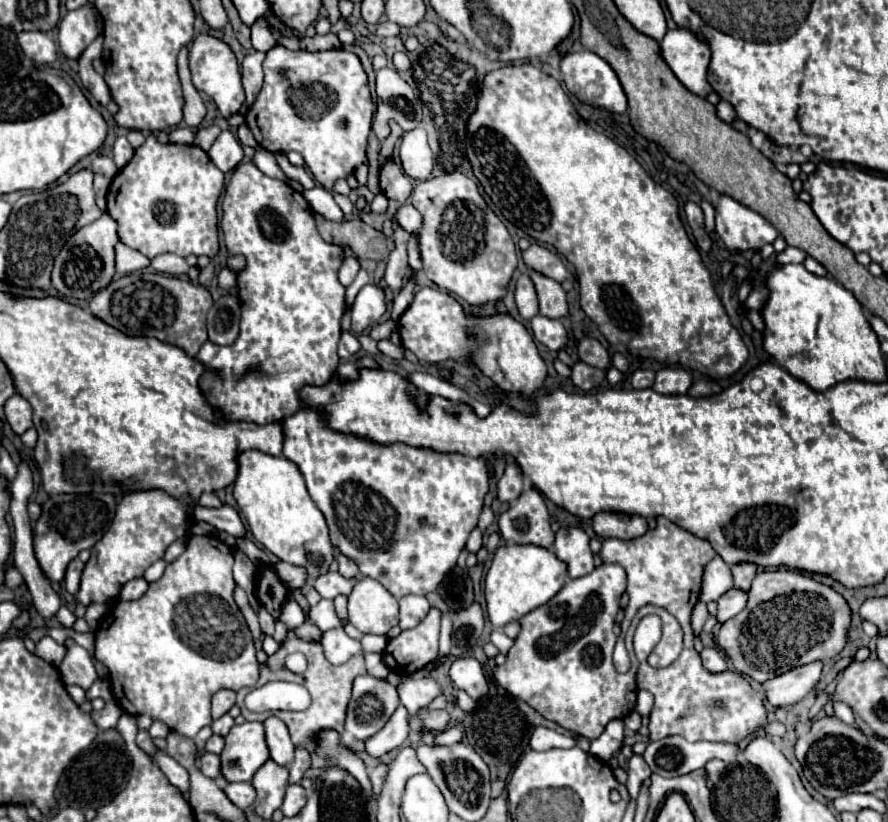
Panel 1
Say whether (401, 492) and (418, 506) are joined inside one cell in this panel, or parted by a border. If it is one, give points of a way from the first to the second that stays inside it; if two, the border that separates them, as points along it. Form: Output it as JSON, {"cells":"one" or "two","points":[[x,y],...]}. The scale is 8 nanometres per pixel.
{"cells":"one","points":[[409,502]]}

